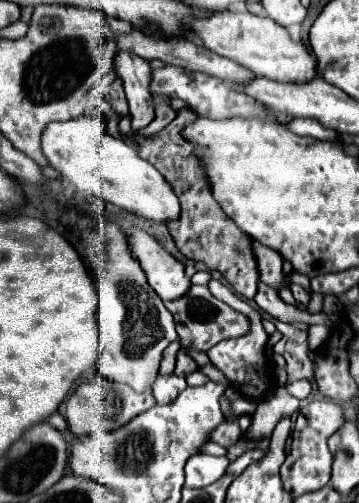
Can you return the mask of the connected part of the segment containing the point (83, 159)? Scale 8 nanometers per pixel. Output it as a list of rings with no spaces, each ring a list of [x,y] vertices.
[[[102,115],[50,123],[42,133],[42,151],[50,167],[72,181],[80,191],[156,223],[170,223],[180,215],[180,203],[170,183],[122,139],[112,137],[106,131],[106,119]]]

